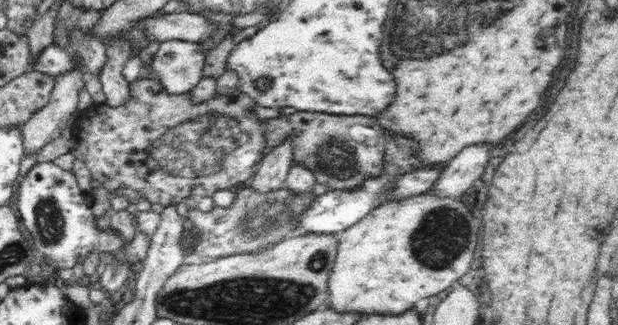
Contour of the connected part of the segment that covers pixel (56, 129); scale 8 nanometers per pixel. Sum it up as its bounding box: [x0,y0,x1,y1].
[21,68,84,154]

